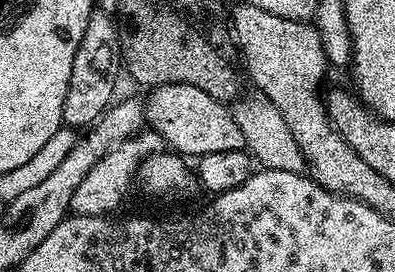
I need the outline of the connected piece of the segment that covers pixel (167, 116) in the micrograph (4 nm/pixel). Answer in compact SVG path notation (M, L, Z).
M165 83L160 87L150 88L148 99L145 99L145 123L152 127L165 142L172 152L184 157L202 157L209 153L225 153L226 151L238 151L244 146L241 125L237 125L232 108L222 99L209 97L205 89L197 89L197 85L188 83Z

